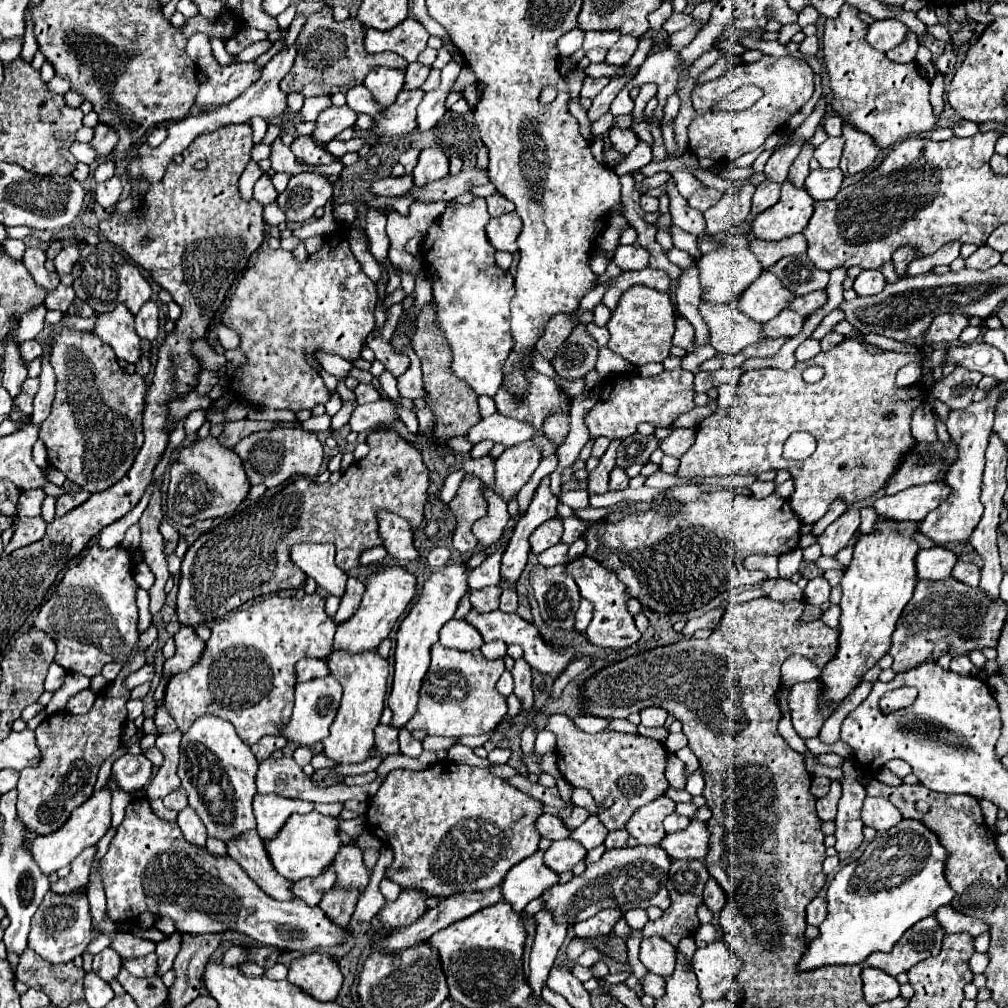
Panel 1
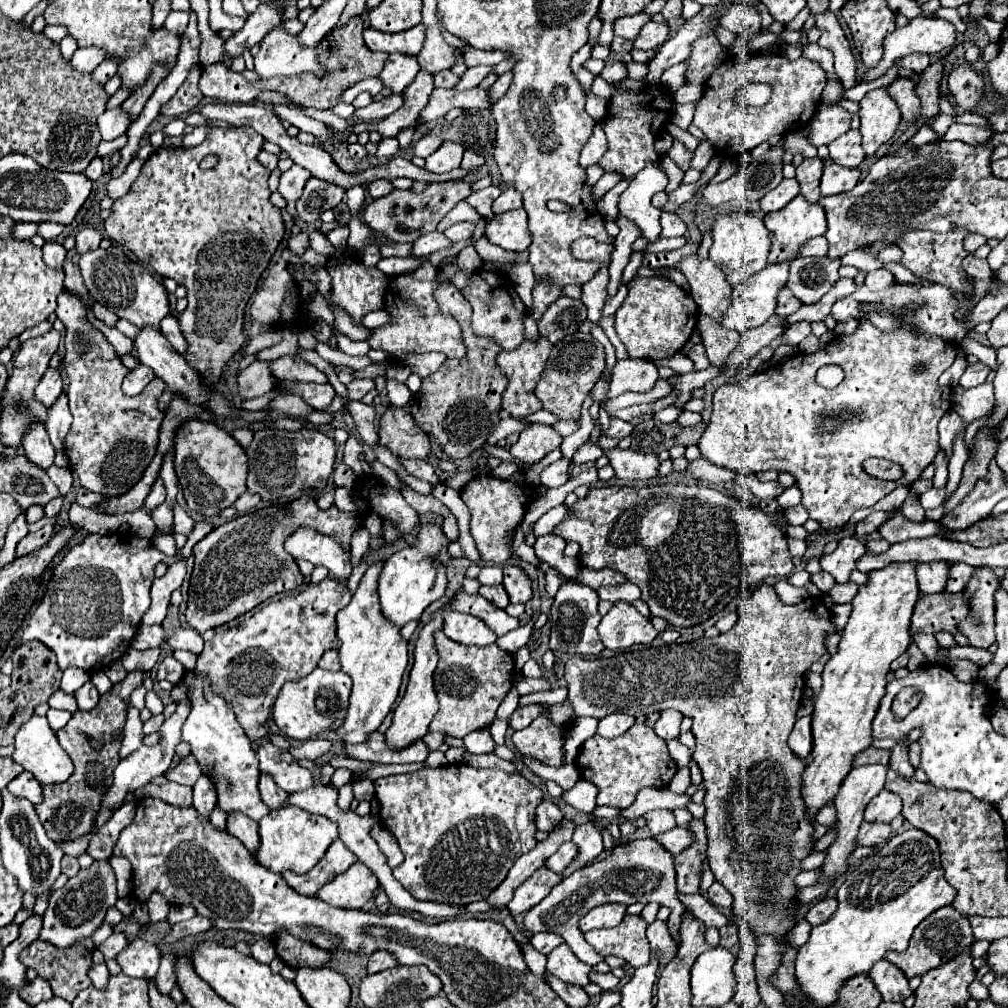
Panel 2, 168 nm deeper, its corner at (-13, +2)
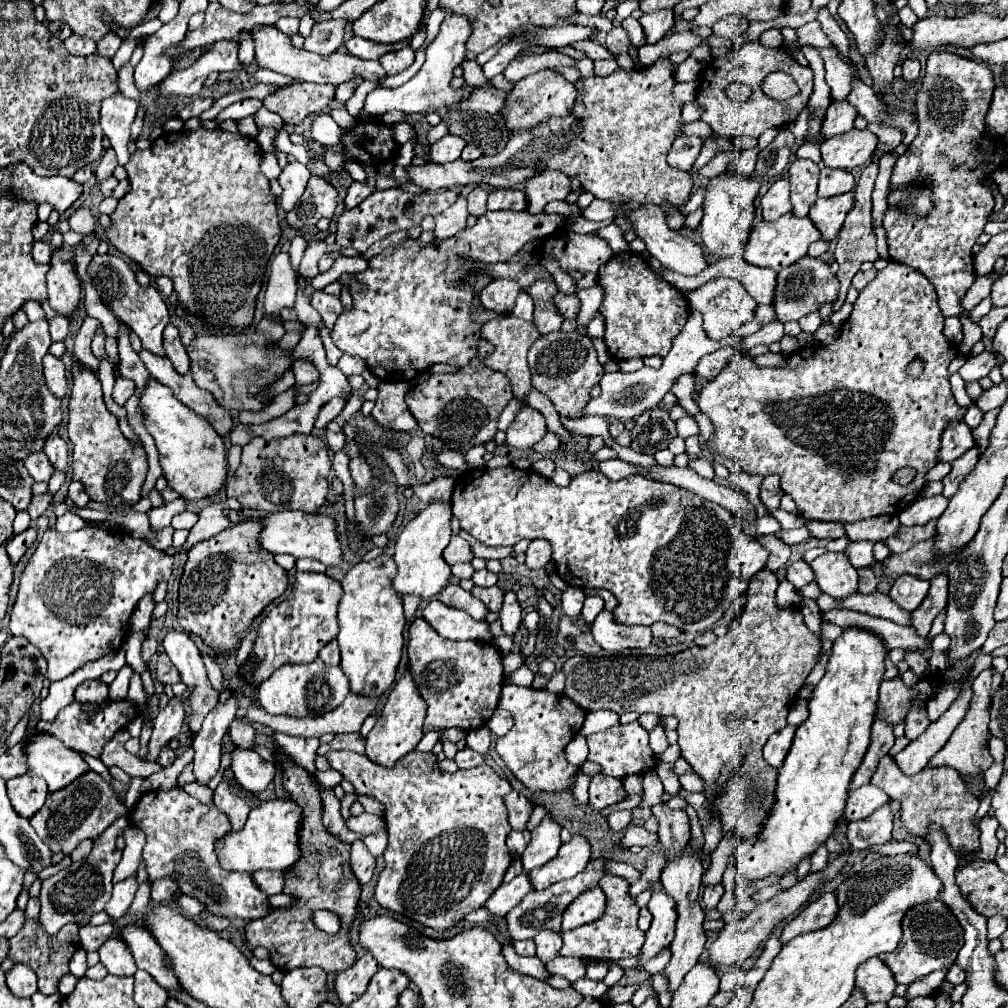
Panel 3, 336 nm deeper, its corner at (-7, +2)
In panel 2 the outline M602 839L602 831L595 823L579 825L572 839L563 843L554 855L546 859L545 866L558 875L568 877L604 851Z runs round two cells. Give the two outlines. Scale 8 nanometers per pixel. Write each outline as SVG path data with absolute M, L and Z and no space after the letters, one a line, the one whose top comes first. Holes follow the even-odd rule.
M587 822L577 826L571 840L578 845L578 856L563 877L568 877L573 871L584 868L588 862L599 856L604 851L602 839L602 831L595 823Z
M574 841L565 842L558 848L558 851L554 852L554 855L546 859L545 866L554 873L563 875L576 860L578 852L578 845Z

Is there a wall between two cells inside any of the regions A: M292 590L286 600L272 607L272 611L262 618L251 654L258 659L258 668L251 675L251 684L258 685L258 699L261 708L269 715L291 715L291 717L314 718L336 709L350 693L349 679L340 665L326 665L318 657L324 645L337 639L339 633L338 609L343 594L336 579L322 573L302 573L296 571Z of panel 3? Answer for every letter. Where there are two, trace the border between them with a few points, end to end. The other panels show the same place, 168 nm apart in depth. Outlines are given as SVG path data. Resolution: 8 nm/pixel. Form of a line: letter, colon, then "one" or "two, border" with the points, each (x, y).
A: two, border (318, 657), (304, 663), (281, 664), (258, 685)

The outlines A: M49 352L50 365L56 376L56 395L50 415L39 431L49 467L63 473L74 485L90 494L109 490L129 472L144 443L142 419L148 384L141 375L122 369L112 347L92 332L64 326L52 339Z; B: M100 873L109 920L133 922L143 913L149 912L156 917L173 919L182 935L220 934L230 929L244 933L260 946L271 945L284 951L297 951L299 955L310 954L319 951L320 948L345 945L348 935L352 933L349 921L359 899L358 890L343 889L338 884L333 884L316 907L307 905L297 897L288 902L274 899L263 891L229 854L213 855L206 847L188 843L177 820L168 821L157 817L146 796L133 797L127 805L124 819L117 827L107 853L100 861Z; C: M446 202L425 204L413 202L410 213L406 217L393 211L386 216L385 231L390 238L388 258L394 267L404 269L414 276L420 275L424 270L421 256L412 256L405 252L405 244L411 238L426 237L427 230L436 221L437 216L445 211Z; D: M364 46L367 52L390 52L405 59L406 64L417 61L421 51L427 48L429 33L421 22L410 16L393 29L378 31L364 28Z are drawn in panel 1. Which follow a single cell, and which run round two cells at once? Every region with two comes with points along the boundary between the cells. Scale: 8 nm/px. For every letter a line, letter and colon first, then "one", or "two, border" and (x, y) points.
A: one
B: two, border (317, 906), (337, 925), (349, 926)
C: one
D: one

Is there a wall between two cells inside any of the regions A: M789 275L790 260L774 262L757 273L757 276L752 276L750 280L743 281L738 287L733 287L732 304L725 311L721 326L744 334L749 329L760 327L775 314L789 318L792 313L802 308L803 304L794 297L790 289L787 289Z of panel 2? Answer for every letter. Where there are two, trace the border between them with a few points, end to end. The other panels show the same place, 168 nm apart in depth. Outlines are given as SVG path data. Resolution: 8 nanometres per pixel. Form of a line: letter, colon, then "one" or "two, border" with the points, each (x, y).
A: two, border (786, 288), (777, 296), (775, 313)

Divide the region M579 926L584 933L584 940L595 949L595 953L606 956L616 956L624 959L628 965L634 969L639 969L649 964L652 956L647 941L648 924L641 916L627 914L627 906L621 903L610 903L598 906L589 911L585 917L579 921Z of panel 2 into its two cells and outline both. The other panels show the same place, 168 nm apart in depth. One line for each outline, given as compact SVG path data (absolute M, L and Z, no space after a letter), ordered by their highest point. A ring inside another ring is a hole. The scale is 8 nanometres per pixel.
M610 903L598 906L589 911L579 921L582 933L588 933L594 929L617 927L627 914L627 906L621 903Z
M626 914L617 927L594 929L584 933L584 940L595 949L595 953L624 959L634 969L649 964L652 956L647 941L648 924L641 916Z

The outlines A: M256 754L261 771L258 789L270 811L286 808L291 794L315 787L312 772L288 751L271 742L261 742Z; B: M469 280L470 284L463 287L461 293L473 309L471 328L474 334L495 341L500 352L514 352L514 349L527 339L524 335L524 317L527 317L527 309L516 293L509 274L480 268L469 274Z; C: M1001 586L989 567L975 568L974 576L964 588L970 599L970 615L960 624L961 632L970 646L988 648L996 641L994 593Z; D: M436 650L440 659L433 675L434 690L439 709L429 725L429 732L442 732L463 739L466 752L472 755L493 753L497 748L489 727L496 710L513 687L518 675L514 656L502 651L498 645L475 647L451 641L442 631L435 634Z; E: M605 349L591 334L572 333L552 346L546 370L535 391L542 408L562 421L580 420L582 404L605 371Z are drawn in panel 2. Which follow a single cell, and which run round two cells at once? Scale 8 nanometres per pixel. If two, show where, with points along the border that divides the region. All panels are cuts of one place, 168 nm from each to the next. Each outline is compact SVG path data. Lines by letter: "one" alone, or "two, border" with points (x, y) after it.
A: two, border (261, 773), (265, 772), (290, 794)
B: one
C: one
D: two, border (488, 728), (485, 726), (472, 730), (461, 738)
E: one

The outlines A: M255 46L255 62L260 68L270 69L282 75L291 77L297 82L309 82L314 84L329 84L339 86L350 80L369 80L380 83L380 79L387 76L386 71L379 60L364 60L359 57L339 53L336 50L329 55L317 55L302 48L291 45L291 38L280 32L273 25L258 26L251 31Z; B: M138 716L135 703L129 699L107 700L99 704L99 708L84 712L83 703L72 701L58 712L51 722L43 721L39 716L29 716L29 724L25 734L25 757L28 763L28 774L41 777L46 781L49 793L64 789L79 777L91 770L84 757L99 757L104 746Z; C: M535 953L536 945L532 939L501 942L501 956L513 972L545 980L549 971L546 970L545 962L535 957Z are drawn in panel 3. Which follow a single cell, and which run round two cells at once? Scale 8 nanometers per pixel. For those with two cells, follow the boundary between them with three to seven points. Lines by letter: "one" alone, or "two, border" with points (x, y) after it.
A: one
B: two, border (40, 719), (35, 725), (38, 732), (55, 736), (65, 746), (80, 752)
C: two, border (511, 942), (513, 948), (520, 955), (534, 956)

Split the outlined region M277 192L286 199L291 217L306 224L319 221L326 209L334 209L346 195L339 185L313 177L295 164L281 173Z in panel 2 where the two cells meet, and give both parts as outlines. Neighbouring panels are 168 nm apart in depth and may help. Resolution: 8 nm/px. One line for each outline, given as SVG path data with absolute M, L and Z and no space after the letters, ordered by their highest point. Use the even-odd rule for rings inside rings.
M292 165L288 171L281 173L278 193L287 201L289 214L292 218L297 218L297 211L294 210L296 200L301 197L304 186L310 179L311 174L306 169L298 165Z
M311 176L304 186L301 197L296 200L294 210L297 218L306 224L315 223L326 209L334 209L345 199L346 190L335 183Z

